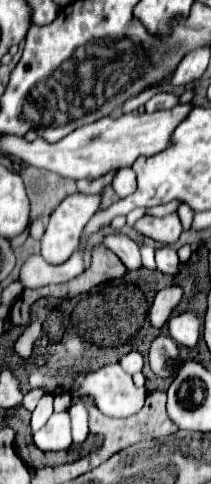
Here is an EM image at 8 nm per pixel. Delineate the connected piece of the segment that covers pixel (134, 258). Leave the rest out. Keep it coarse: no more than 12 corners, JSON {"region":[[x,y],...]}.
{"region":[[125,234],[107,236],[103,244],[127,270],[143,268],[139,244]]}

